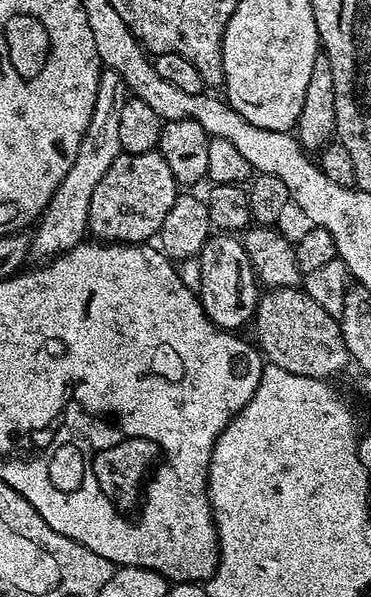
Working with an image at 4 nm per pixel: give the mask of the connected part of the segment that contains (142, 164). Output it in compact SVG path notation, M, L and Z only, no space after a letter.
M159 151L146 154L125 152L114 158L114 166L106 170L102 182L98 182L94 190L94 198L90 198L88 232L96 235L93 237L100 242L143 244L151 241L159 233L177 195L174 174L170 174L170 166L166 166L166 158L162 158Z

